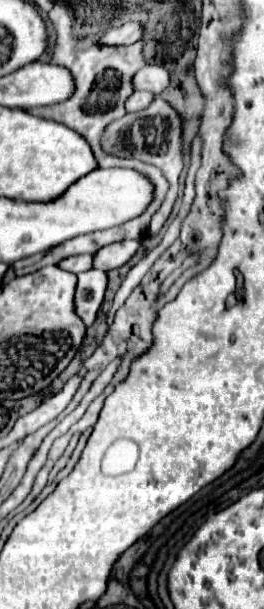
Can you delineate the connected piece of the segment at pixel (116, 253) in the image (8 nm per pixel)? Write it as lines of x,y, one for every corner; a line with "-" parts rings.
123,240
117,244
105,246
95,254
93,266
99,270
105,270
105,272
121,268
123,264
127,264
135,256
137,250
139,250
139,242
135,242
135,240

